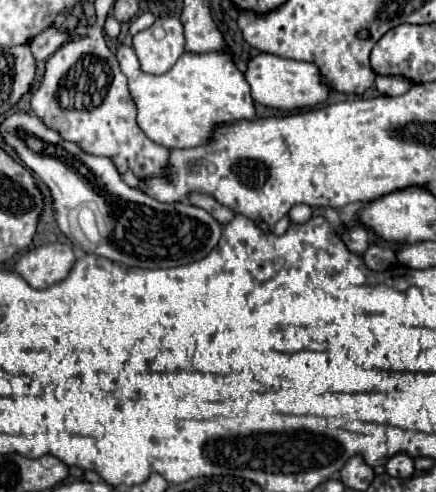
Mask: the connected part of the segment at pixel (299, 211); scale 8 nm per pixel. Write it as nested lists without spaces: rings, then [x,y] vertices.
[[[298,204],[298,206],[294,206],[292,210],[290,210],[290,222],[294,222],[294,224],[302,224],[304,220],[310,220],[310,216],[312,216],[312,208],[310,206],[306,206],[306,204]]]

